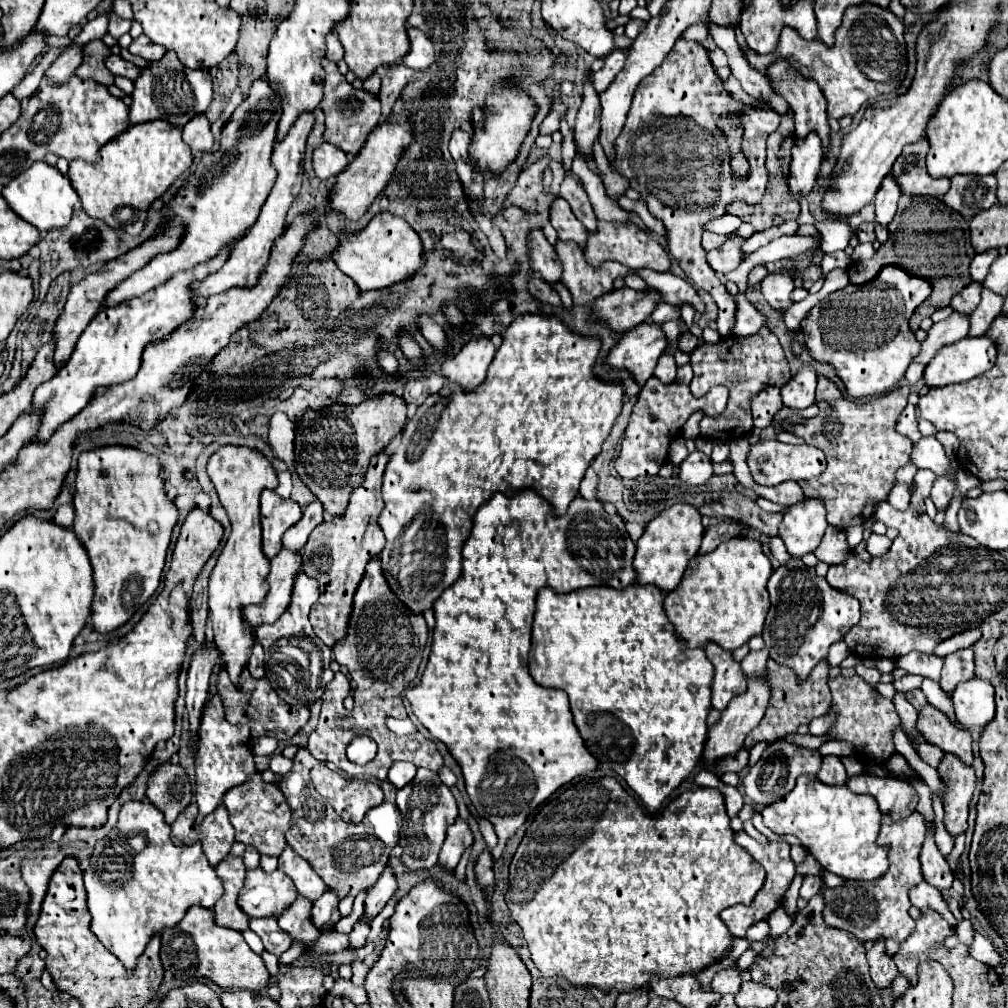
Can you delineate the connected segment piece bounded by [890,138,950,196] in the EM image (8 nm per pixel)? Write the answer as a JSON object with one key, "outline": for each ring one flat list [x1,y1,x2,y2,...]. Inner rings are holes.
{"outline":[[920,140,910,144,898,156,890,174,896,174,898,184,904,194,920,194,920,196,944,196,948,192,950,180,948,178,930,178,926,172,924,160,928,154,928,140],[902,160,902,162,900,162],[906,160,906,162,904,162]]}

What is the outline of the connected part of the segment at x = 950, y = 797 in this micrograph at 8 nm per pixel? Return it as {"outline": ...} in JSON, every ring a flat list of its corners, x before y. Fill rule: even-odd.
{"outline":[[944,754,938,774,948,780,948,794,944,802,946,818,944,824,952,836,958,836,966,830,968,820,968,804,976,786,976,774,972,764,964,764,954,754]]}

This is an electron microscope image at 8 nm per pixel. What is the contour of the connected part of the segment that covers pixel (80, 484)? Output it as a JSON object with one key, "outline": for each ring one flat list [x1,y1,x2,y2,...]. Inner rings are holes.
{"outline":[[100,446,80,454,74,492,74,526,72,530,88,550,94,568,94,600,92,626,98,632,110,632,122,626,158,588,166,552,172,538,172,528,178,522,178,508,164,490,160,478,162,466,158,456,146,454,132,446]]}

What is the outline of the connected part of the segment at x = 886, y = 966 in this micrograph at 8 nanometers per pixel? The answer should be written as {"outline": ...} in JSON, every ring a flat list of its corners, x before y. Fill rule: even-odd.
{"outline":[[878,938,878,942,872,944,872,948,866,954,868,964,870,964,870,976,876,982,878,988,886,988,892,984,894,976,898,974,896,964,892,962,892,956,886,954,884,938]]}

